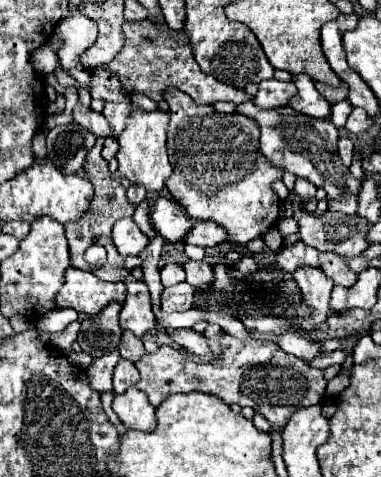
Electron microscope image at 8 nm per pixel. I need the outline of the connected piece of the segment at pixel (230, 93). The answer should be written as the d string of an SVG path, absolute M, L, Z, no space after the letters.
M139 20L139 22L123 22L123 34L125 34L125 46L119 50L117 58L113 62L107 62L105 66L95 66L95 70L89 72L95 74L97 70L103 68L111 70L121 80L127 94L139 92L155 102L161 102L163 90L175 86L181 92L189 94L197 104L211 104L217 100L231 100L239 104L245 100L253 100L251 96L243 94L243 90L229 84L221 84L211 74L205 74L195 62L189 40L183 32L175 32L165 24L153 26L151 20Z

